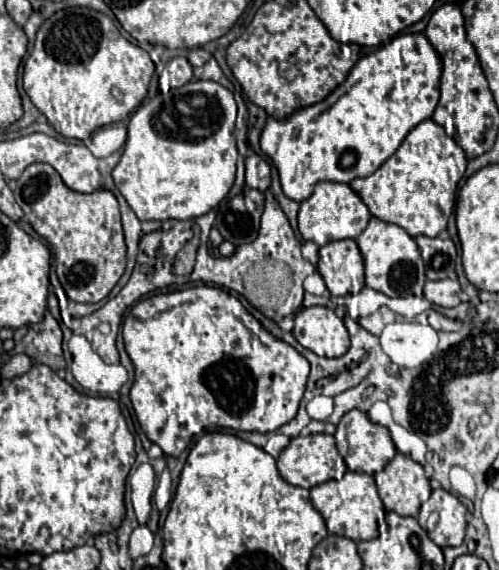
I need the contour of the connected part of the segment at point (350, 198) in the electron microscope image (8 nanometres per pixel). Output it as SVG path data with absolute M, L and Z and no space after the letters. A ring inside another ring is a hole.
M323 181L315 187L315 191L309 199L301 201L299 233L303 235L303 239L315 241L317 245L325 245L329 241L337 241L337 239L357 239L363 233L363 229L367 227L369 219L371 219L371 213L367 209L367 205L347 183Z

